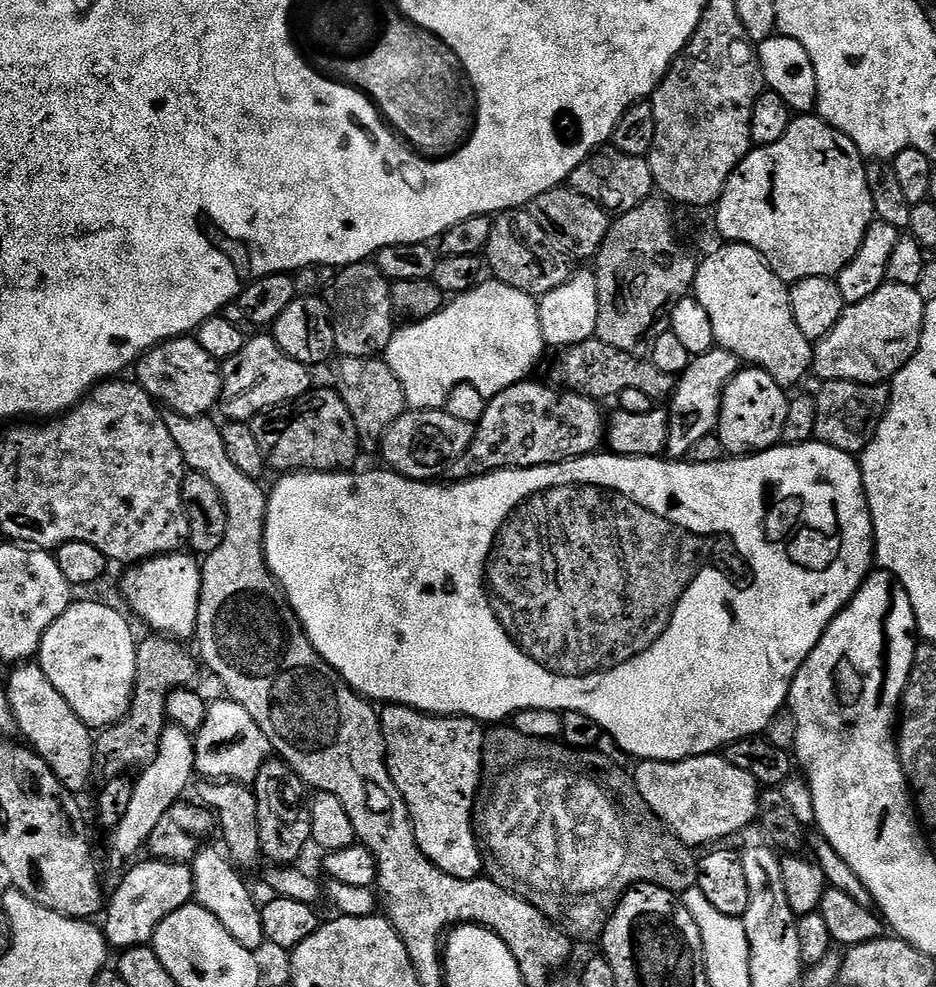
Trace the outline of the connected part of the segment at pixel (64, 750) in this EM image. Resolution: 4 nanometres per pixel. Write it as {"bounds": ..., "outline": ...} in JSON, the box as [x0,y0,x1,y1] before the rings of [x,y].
{"bounds":[6,662,96,794],"outline":[[[25,662],[9,672],[12,673],[6,681],[8,701],[18,732],[25,736],[21,737],[30,742],[34,751],[47,762],[62,786],[66,786],[73,794],[80,794],[94,773],[96,764],[93,729],[83,724],[74,710],[70,710],[66,698],[54,690],[50,678],[46,678],[39,663]]]}

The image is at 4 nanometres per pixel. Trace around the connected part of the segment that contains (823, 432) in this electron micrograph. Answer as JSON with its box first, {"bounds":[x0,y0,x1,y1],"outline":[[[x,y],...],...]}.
{"bounds":[814,380,890,454],"outline":[[[825,380],[819,385],[820,393],[815,393],[816,413],[814,414],[815,439],[826,446],[834,446],[834,450],[842,450],[859,454],[863,452],[867,444],[874,438],[874,434],[880,425],[880,419],[884,417],[888,409],[890,388],[887,383],[859,384],[849,380]]]}

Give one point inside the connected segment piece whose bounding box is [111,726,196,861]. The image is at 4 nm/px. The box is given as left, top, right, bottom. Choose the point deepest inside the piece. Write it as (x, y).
(162, 781)

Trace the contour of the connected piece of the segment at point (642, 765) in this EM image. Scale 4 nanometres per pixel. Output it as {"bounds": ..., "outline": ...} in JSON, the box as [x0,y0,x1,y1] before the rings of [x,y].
{"bounds":[634,754,761,846],"outline":[[[709,754],[707,756],[691,756],[685,760],[642,760],[635,765],[634,779],[636,781],[636,789],[638,794],[642,794],[642,798],[646,798],[646,802],[650,806],[650,810],[654,810],[654,814],[658,814],[658,818],[668,825],[668,828],[683,844],[689,846],[697,846],[696,844],[708,844],[704,846],[712,846],[715,840],[724,840],[727,836],[732,836],[735,832],[740,832],[748,823],[755,821],[760,814],[760,793],[761,785],[756,783],[754,778],[750,778],[750,774],[746,774],[746,770],[738,770],[738,766],[734,766],[723,755]]]}

